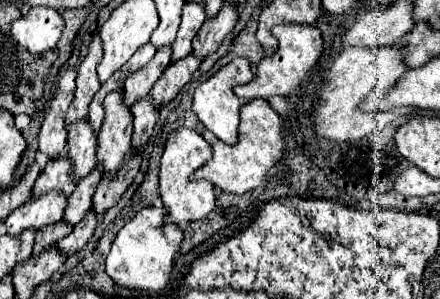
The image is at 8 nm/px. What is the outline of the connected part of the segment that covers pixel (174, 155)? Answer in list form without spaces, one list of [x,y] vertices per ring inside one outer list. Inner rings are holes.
[[[178,128],[168,136],[160,160],[160,198],[168,208],[168,216],[166,216],[168,222],[188,224],[188,222],[204,220],[216,208],[214,186],[190,180],[190,172],[196,172],[200,166],[204,166],[208,158],[212,158],[212,146],[196,130]]]

